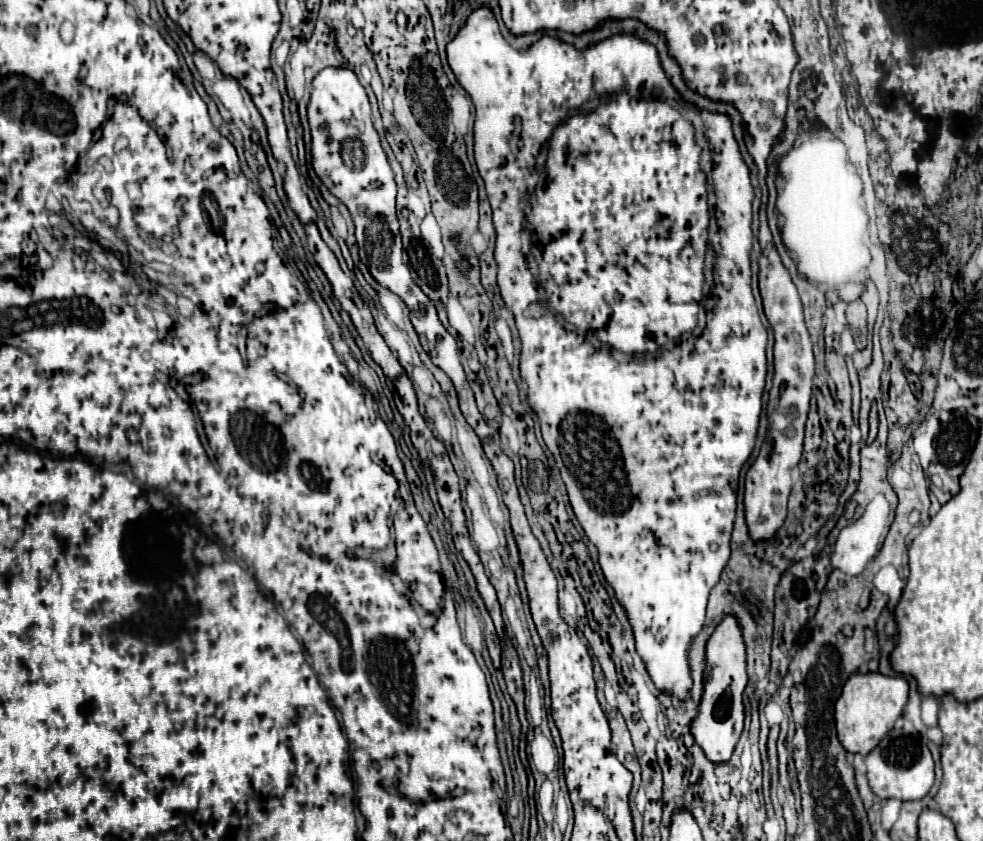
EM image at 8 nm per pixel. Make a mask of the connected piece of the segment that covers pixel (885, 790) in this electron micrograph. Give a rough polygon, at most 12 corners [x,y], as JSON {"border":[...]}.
{"border":[[889,732],[865,758],[879,798],[921,800],[935,762],[919,734]]}

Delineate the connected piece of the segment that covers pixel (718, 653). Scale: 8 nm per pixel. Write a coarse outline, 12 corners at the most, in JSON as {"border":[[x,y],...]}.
{"border":[[725,616],[707,642],[705,692],[691,724],[711,762],[743,732],[747,656]]}

